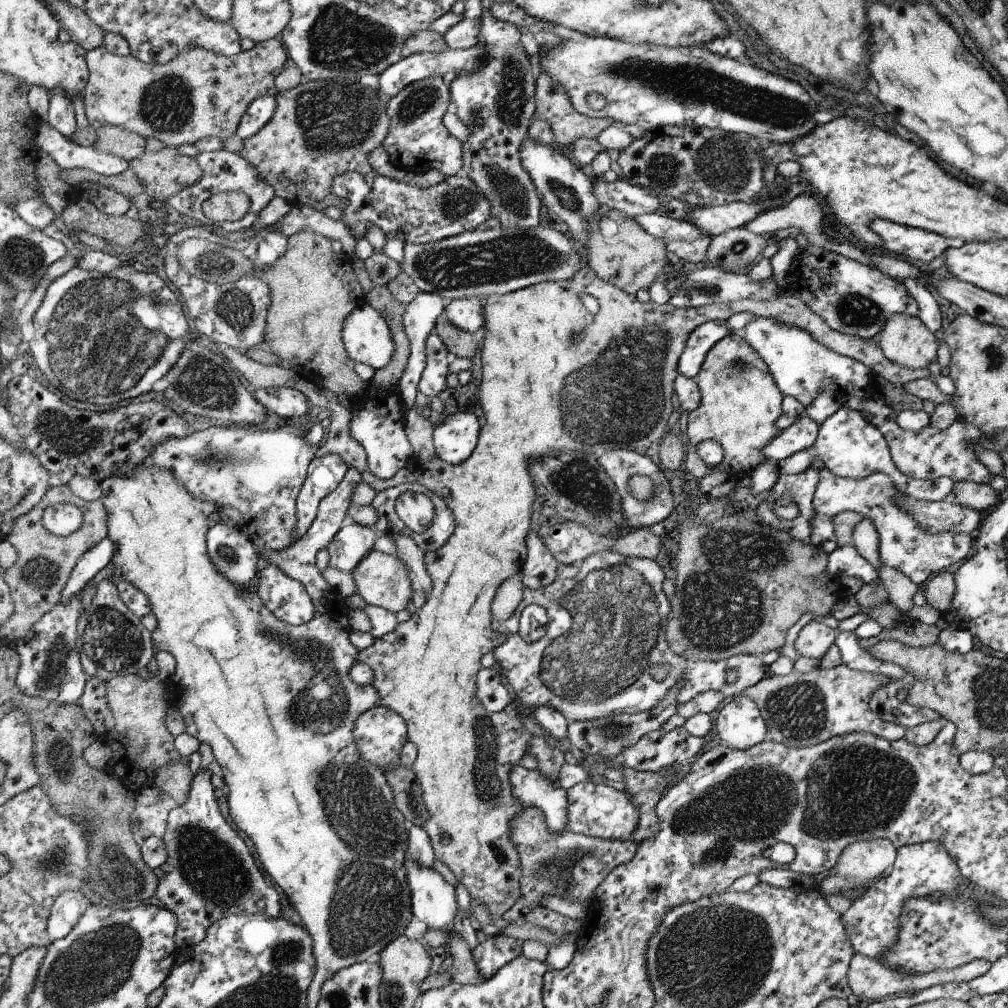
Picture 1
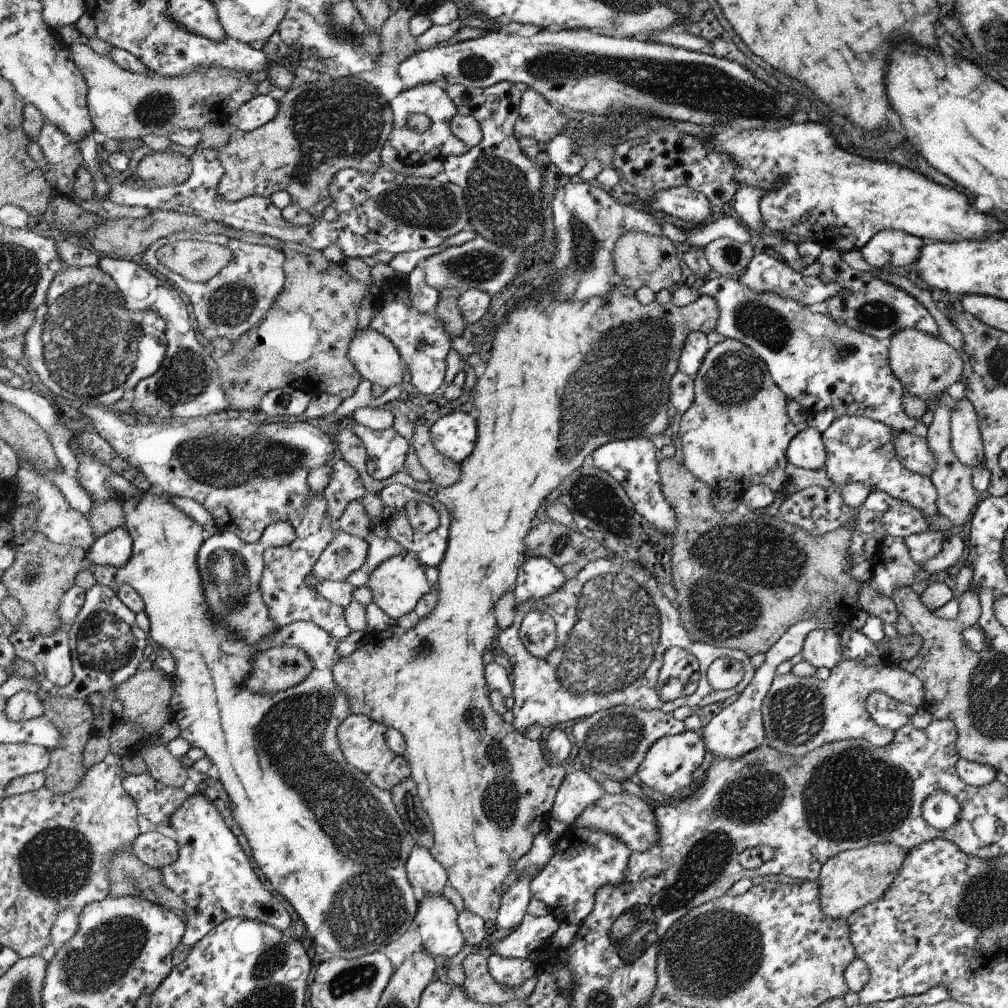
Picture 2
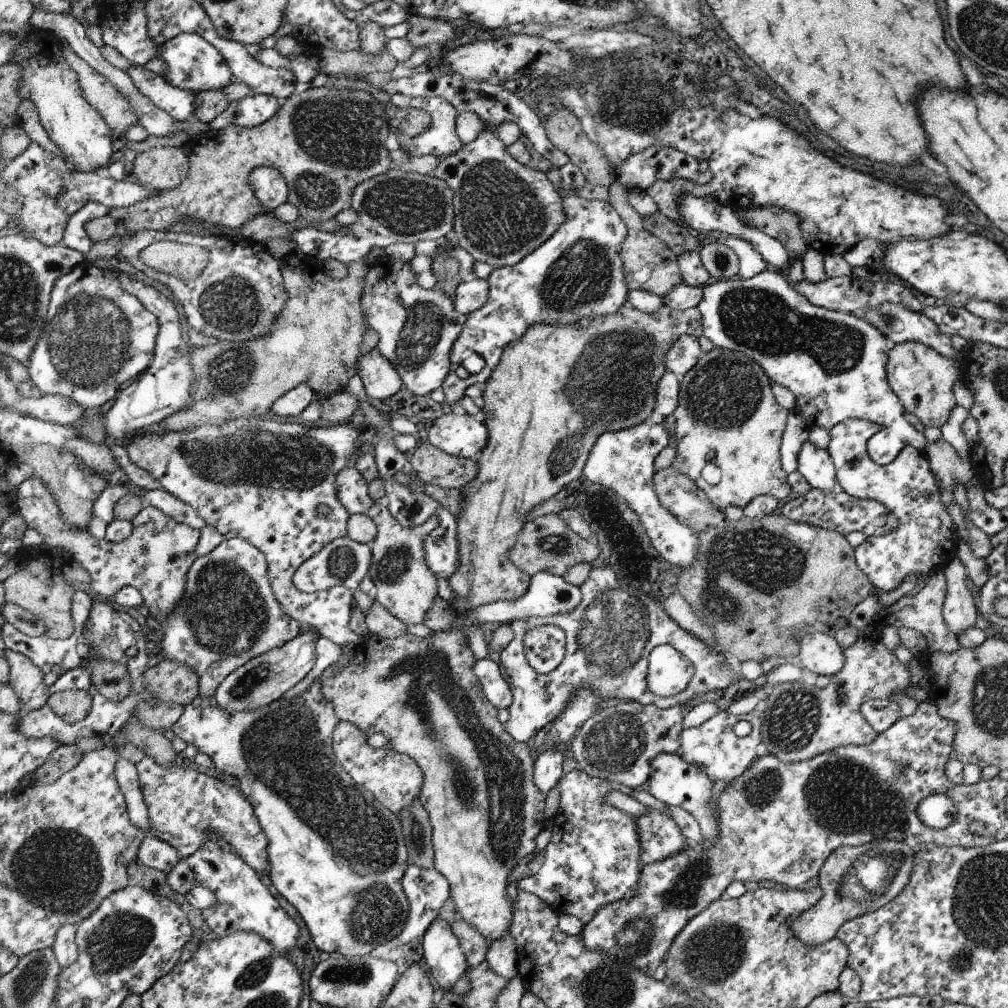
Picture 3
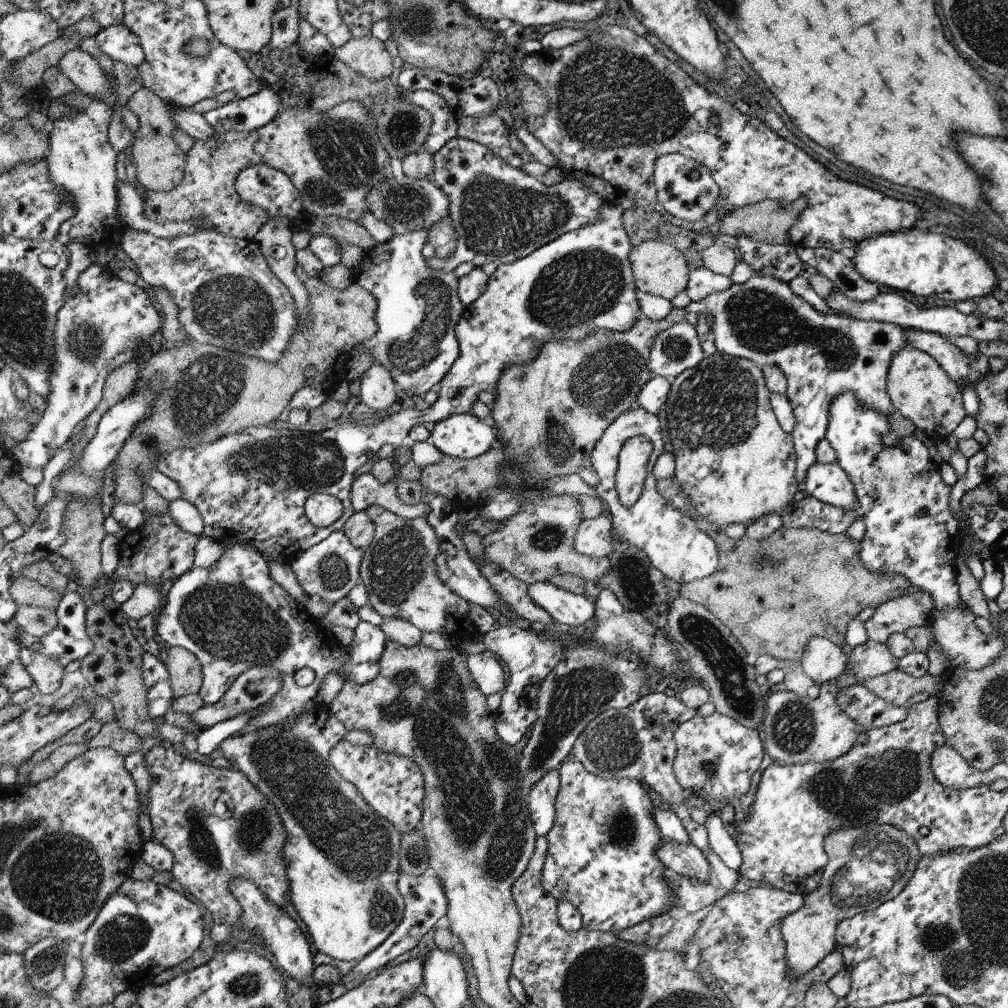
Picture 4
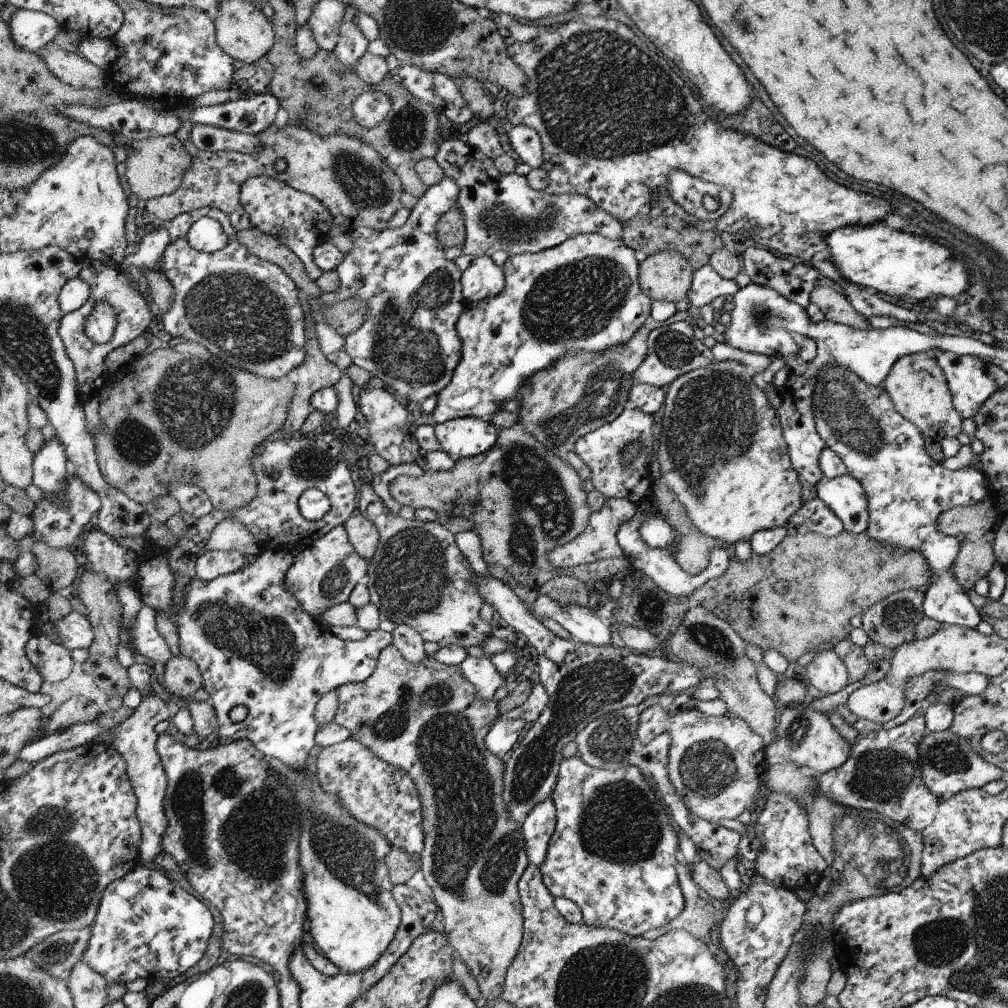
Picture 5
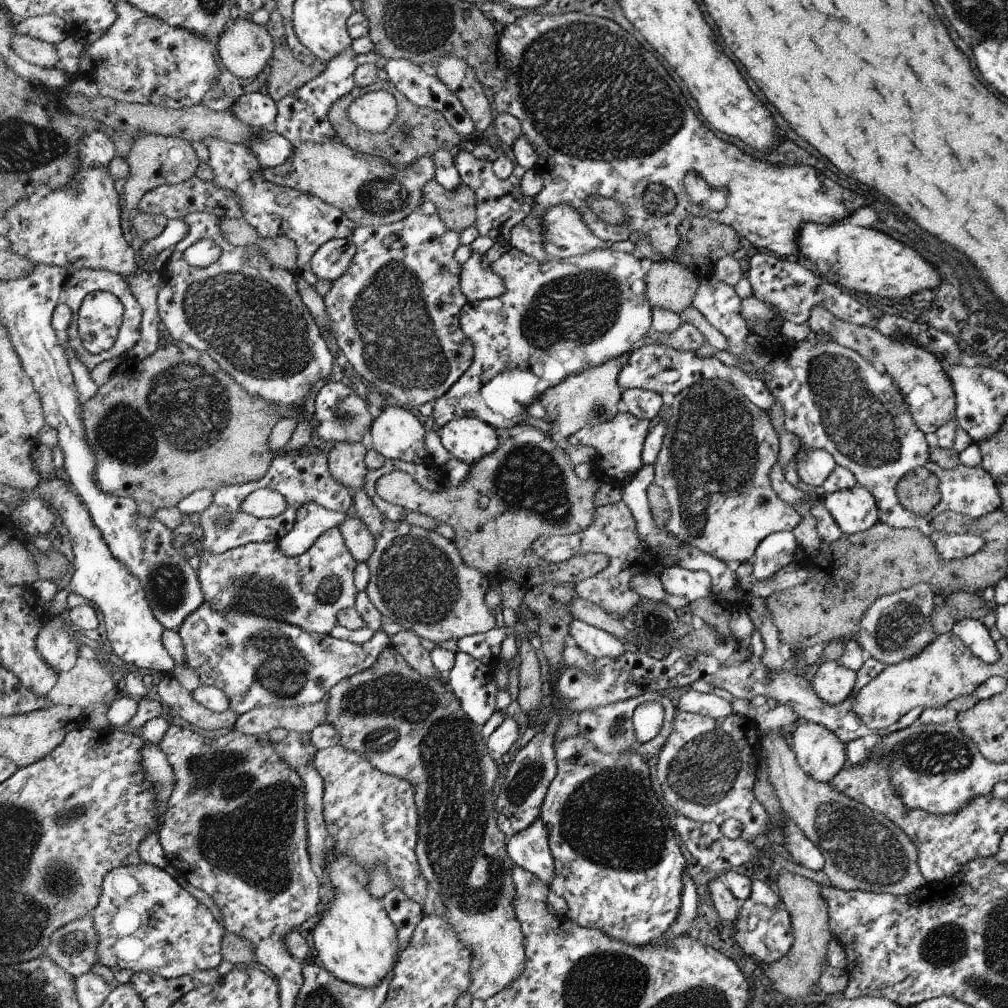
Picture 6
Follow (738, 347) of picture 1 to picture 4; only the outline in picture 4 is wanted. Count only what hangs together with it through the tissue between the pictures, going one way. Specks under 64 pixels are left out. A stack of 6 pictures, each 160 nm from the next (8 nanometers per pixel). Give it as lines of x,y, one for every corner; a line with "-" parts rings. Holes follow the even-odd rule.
716,351
709,357
704,357
702,362
694,368
684,370
675,379
672,379
671,394
668,395
666,402
666,418
668,419
668,430
673,446
675,458
675,474
674,477
681,484
682,490
691,498
694,508
711,524
720,529
724,529
732,522
740,522
747,524
759,519
762,515
768,513
778,513
780,516
786,512
786,506
790,506
796,490
798,490
798,481
795,477
797,465
797,456
795,453
795,444
793,436
788,433
780,424
778,416
772,406
771,392
766,390
766,382
764,382
764,374
762,370
756,366
756,363
750,362
745,358
733,357
720,351

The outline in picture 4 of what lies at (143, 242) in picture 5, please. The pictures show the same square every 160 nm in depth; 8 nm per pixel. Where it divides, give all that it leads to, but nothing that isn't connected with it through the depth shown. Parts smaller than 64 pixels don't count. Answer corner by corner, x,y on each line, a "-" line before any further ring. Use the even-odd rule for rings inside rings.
120,181
117,192
119,193
119,211
117,214
127,228
158,235
173,233
192,235
199,229
199,224
196,221
193,224
187,221
159,223
146,218
143,200
136,191
136,185
133,184
133,181
129,183

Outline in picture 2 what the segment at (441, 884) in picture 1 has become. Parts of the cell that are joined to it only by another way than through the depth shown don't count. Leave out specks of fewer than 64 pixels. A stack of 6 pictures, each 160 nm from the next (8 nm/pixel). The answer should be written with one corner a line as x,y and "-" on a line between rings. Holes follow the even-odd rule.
442,893
421,896
416,922
424,950
446,959
460,952
465,938
457,923
458,915

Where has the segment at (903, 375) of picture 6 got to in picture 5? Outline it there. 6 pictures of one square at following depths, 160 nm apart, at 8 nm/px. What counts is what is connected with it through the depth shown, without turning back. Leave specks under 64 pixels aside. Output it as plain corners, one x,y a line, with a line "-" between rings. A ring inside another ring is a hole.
823,281
811,290
810,302
817,304
826,314
826,319
837,323
844,323
857,329
867,329
867,318
858,315
846,295
840,293
834,285
-
919,352
904,355
902,358
899,358
892,365
886,380
882,384
882,388
890,396
894,407
903,417
912,421
912,424
915,424
920,429
920,432
924,433
926,438
941,442
942,439
958,436
962,431
962,416
955,407
955,404
952,404
954,394
951,390
948,390
948,385
946,373
943,371
943,368
940,368
939,361
934,357
930,358
930,355
925,352

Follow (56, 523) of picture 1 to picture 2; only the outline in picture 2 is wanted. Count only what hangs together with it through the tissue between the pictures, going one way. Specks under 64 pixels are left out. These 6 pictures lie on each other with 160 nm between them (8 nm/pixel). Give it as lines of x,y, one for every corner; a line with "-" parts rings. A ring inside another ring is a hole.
22,468
18,478
19,486
22,491
26,491
35,496
35,502
32,505
39,510
37,526
44,534
47,534
54,542
63,545
74,545
84,547
85,552
91,547
91,544
97,540
91,531
91,526
87,521
87,516
76,510
62,493
62,490
48,480
44,480
40,474
31,468

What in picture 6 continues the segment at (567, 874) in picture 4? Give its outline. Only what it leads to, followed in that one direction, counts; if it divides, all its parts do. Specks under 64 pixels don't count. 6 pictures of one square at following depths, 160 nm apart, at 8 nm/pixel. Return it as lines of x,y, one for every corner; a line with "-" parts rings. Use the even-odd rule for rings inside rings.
581,733
576,737
570,737
561,742
556,741
554,748
558,769
555,779
550,783
549,789
545,794
539,816
548,824
550,847
555,859
555,875
549,882
550,890
566,900
569,909
565,918
589,929
602,929
609,934
609,937
616,937
626,944
640,946
660,942
665,938
672,922
677,919
681,911
680,892
682,892
682,874
684,874
686,858
684,858
684,854
682,854
682,850
678,846
678,840
676,840
676,836
672,832
672,826
668,824
666,810
656,798
656,792
654,792
652,780
650,780
648,764
638,753
605,755
596,749
589,740
586,740
586,737

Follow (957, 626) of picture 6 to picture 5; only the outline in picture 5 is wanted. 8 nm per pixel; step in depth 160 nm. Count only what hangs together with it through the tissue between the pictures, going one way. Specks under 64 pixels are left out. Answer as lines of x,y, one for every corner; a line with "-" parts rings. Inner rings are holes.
827,365
817,377
816,391
813,395
813,409
817,431
831,448
844,461
848,473
860,481
868,500
868,524
865,532
879,543
891,545
896,549
916,551
923,555
931,570
931,579
924,588
923,609
928,618
939,623
957,624
976,629
982,620
980,610
974,607
965,588
959,583
953,566
959,555
961,542
952,535
942,532
937,523
940,516
962,504
976,504
990,495
987,475
980,469
951,471
942,463
936,464
924,448
924,438
920,429
903,417
894,407
887,392
860,380
856,373
842,367

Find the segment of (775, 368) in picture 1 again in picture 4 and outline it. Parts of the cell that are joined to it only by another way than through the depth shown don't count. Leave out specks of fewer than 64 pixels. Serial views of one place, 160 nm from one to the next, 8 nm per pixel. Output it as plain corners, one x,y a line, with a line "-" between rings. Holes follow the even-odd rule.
752,275
746,282
740,283
732,283
731,287
728,287
726,290
722,292
713,292
712,294
705,296
701,300
692,301
686,308
688,312
696,312
697,314
706,314
706,318
708,320
708,326
710,328
710,340
714,341
714,346
721,353
738,357
745,358
748,360
752,360
753,363
760,364
761,367
778,367
787,378
787,392
786,396
790,401
790,404
793,408
794,416
796,417
797,423
795,429
792,432
794,444
795,444
795,453
797,456
797,465
795,470
796,480
801,482
806,482
807,472
810,470
812,464
817,461
817,456
815,455
815,448
818,446
820,440
822,440
828,432
829,428
829,409
831,405
835,402
837,397
842,395
845,392
853,392
853,396
861,405
865,408
872,409
881,415
884,415
888,419
888,423
890,426
890,432
885,434
881,438
882,444
886,448
894,448
899,444
902,439
906,439
911,435
914,436
914,429
917,428
915,422
906,418
894,405
887,392
887,372
890,370
891,360
894,358
896,354
898,354
899,350
902,347
905,347
907,344
906,338
906,330
902,329
898,325
893,325
890,323
883,323
880,321
863,321
860,319
855,319
854,317
847,317
844,315
837,315
836,313
822,313
816,310
816,308
812,307
808,302
804,301
802,297
795,294
792,289
790,289
790,285
775,276
770,275

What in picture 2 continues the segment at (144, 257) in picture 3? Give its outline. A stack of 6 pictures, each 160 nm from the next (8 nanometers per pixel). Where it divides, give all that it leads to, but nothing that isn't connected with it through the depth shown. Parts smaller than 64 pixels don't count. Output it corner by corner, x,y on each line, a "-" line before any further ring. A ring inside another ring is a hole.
183,240
158,248
159,261
193,283
212,280
233,259
233,250
206,240

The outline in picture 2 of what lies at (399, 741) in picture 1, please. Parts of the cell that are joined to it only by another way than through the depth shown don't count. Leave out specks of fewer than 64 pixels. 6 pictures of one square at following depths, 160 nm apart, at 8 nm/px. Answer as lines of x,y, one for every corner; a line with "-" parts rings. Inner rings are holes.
356,713
343,720
340,728
337,729
337,736
345,759
357,769
362,769
376,786
389,791
402,779
410,777
411,769
404,756
394,753
386,745
387,729
388,726
382,721
373,721
365,714

